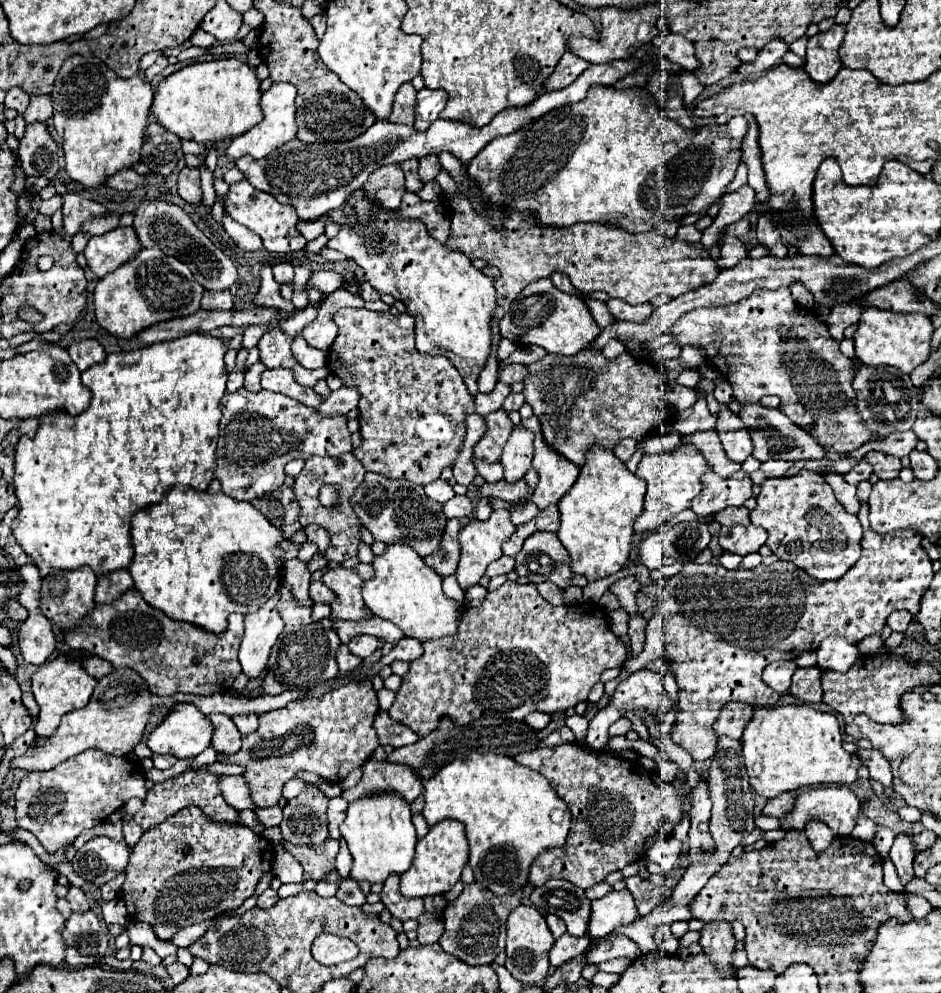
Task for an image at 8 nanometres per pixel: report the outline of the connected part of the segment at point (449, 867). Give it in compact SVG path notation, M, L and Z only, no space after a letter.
M442 820L436 826L430 826L428 834L418 840L412 866L400 876L400 892L408 898L414 896L424 898L448 892L460 880L466 862L468 862L468 838L464 832L464 824L458 820Z

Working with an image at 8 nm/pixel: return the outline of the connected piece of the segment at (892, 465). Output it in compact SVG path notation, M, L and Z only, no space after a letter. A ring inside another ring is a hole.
M868 452L862 460L866 460L874 468L874 474L880 480L894 480L894 478L898 478L898 472L902 468L898 458L894 458L890 454L882 454L882 452Z

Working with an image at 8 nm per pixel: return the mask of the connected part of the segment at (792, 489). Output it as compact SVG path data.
M802 470L790 478L764 480L758 506L750 512L754 526L768 532L768 548L786 562L806 570L816 580L838 580L860 558L862 526L858 518L844 510L826 480L812 470Z

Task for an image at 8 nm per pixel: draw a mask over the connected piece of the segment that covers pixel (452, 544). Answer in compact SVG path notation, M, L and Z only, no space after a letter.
M448 520L438 550L424 558L424 564L430 566L442 578L452 576L456 572L458 554L460 554L460 546L458 546L458 530L460 528L462 528L460 520Z

